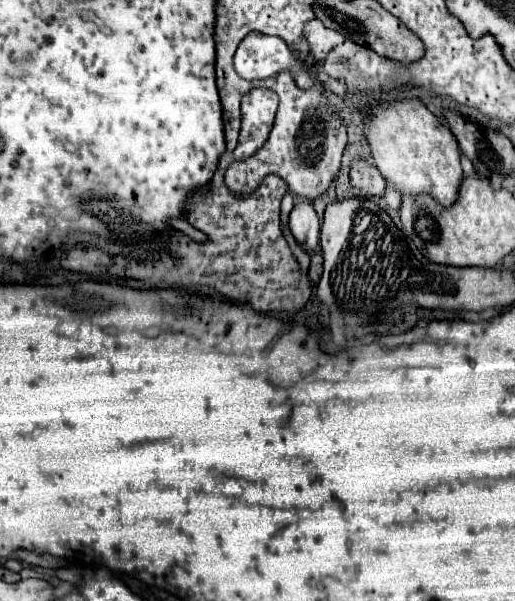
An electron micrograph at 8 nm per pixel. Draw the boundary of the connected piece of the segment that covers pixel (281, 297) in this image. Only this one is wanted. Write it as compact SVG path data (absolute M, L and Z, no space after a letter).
M229 153L221 155L219 167L197 197L189 199L185 207L187 221L203 231L209 241L205 245L191 241L189 237L173 237L169 251L173 255L163 261L137 265L141 271L135 279L147 283L147 287L211 287L211 293L221 293L225 299L241 305L251 305L259 313L297 313L311 295L307 275L301 275L299 263L293 257L281 229L279 229L279 205L285 197L287 183L275 175L263 179L257 193L239 199L223 185L223 173L229 165Z

